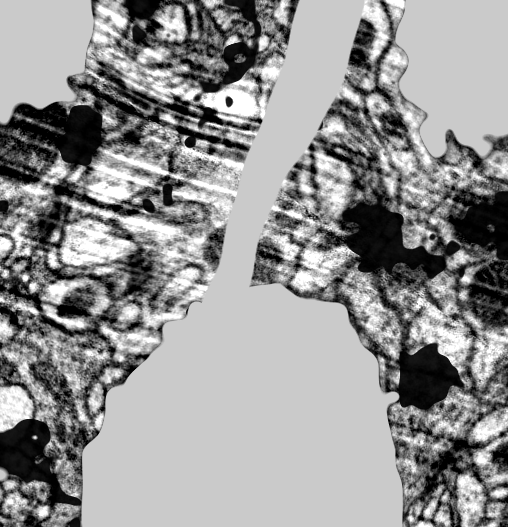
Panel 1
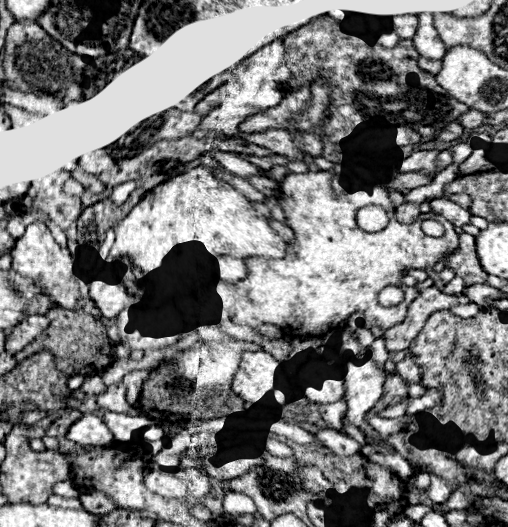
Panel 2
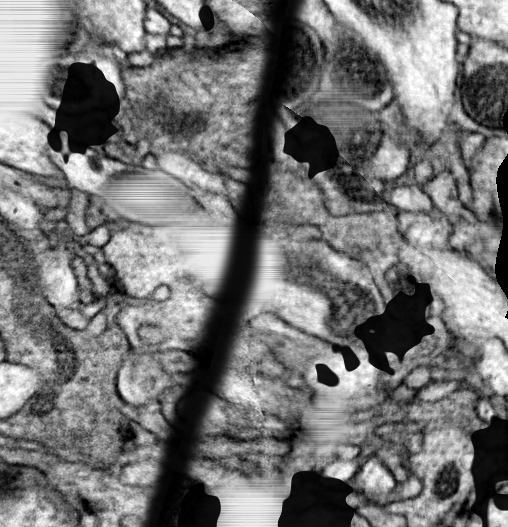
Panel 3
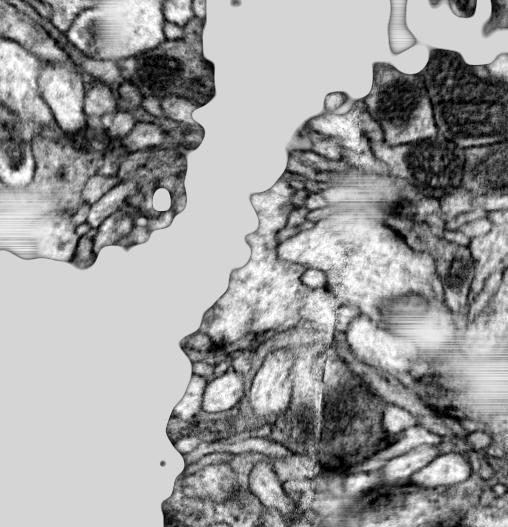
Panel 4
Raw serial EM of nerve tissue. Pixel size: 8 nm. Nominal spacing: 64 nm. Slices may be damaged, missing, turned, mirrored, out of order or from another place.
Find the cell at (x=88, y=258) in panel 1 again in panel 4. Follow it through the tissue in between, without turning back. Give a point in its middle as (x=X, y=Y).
(x=226, y=391)

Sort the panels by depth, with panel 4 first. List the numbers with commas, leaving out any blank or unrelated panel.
4, 2, 3, 1

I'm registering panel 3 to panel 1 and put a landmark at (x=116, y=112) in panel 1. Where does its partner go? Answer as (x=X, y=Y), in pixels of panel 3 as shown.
(x=249, y=462)

